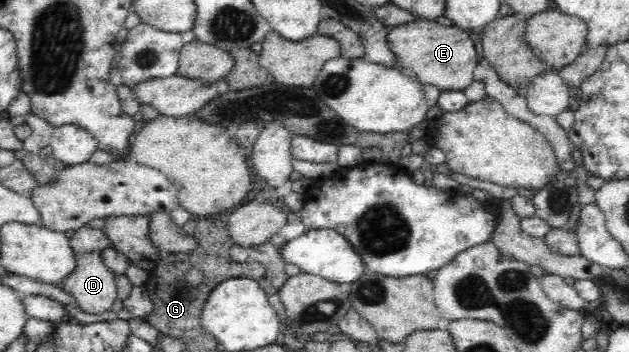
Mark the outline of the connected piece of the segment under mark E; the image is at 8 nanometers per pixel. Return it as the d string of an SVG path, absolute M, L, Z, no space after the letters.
M417 18L409 24L391 27L385 35L385 42L395 56L397 67L415 75L424 86L435 85L443 91L463 91L474 80L477 51L465 31Z

